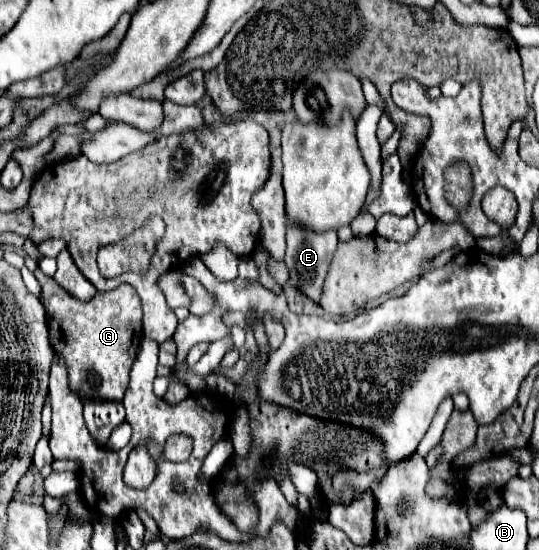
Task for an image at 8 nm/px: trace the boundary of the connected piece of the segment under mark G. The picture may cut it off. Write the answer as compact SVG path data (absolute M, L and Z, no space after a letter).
M39 268L35 270L35 278L41 284L39 300L41 300L45 314L47 314L49 342L51 342L55 354L63 356L63 362L65 362L65 368L67 368L67 378L69 378L69 390L75 392L75 394L83 392L83 398L91 398L91 400L121 402L123 394L127 390L131 362L135 362L135 348L139 346L141 336L143 336L143 330L141 330L141 300L135 294L135 290L131 286L123 284L123 286L111 290L111 292L95 294L91 300L83 302L83 300L77 300L75 296L67 294L61 286L57 286L57 282L53 278L47 278Z

